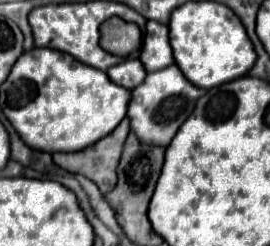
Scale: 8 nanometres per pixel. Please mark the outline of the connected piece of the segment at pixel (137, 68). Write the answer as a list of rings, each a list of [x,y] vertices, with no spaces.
[[[133,58],[133,60],[121,62],[119,66],[111,66],[111,70],[107,70],[107,76],[115,84],[119,84],[119,86],[123,86],[127,90],[133,90],[135,86],[139,86],[143,82],[147,72],[145,72],[143,64],[137,58]]]

